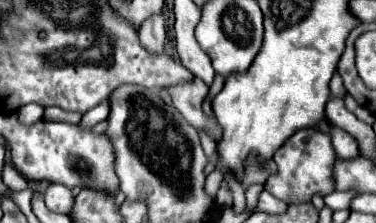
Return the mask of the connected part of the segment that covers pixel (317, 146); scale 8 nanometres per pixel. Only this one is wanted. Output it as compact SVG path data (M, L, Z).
M316 127L300 129L274 153L274 163L278 165L278 171L268 177L264 187L288 205L310 201L314 195L326 197L328 193L336 191L336 185L332 187L332 165L336 165L336 157L338 155L328 133L322 133Z

